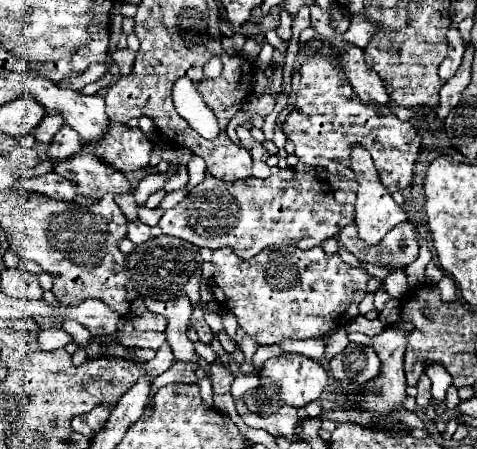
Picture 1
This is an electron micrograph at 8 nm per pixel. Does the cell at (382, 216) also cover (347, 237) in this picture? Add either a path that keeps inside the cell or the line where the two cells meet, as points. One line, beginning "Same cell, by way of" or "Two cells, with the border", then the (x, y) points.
Two cells, with the border (354, 223), (357, 226), (358, 236), (369, 245), (376, 245), (386, 237), (386, 234), (392, 228), (411, 219)

